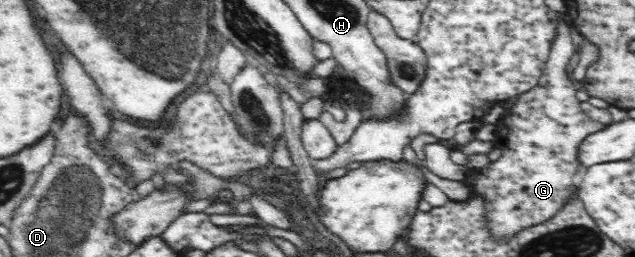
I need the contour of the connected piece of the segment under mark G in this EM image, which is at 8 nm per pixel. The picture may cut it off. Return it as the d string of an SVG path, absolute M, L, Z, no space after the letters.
M560 18L549 58L543 69L543 74L539 77L539 82L535 88L531 88L515 98L512 106L508 109L509 114L497 123L494 146L502 150L501 158L489 166L472 170L465 180L466 185L473 188L475 196L483 196L489 202L487 204L487 208L489 208L487 218L489 218L489 226L493 228L493 234L497 238L507 238L513 232L534 227L535 224L541 224L561 211L563 204L567 201L567 196L570 196L571 188L574 187L573 175L581 168L579 146L587 136L603 130L605 127L583 112L580 101L576 97L578 83L566 69L573 53L577 51L571 37L572 27L573 24L568 24L564 18Z

